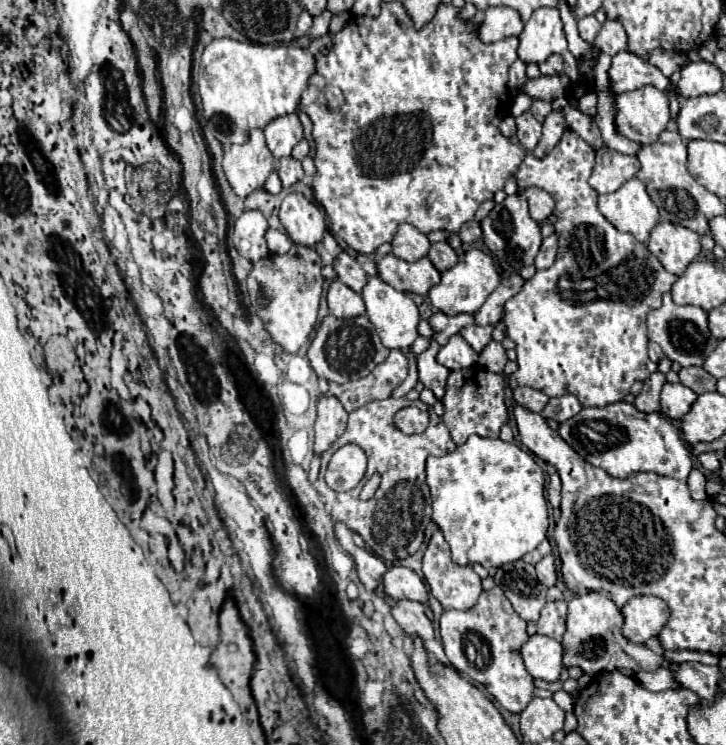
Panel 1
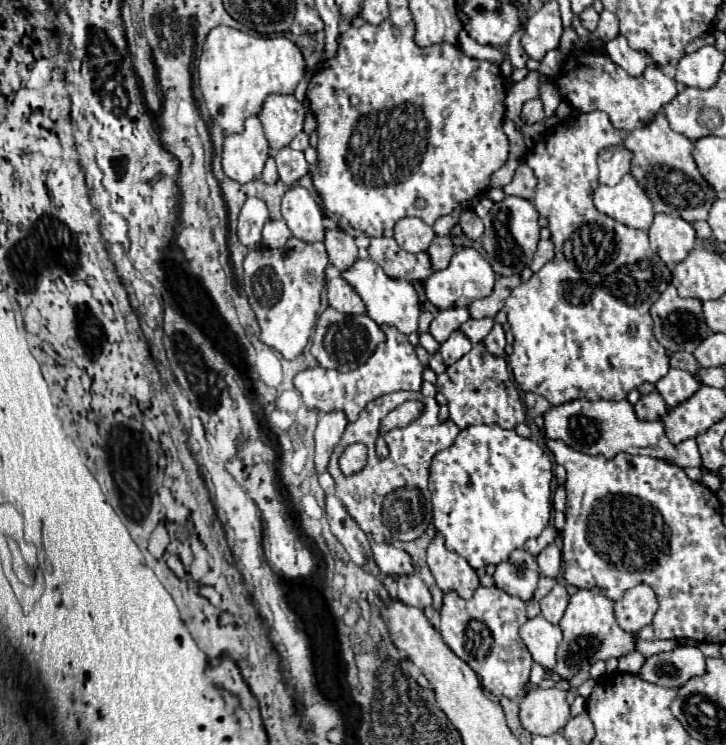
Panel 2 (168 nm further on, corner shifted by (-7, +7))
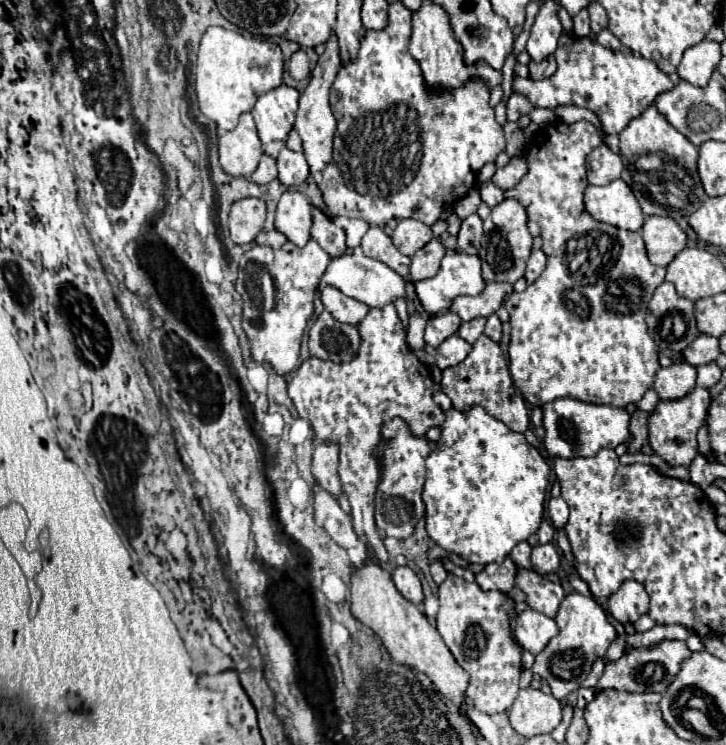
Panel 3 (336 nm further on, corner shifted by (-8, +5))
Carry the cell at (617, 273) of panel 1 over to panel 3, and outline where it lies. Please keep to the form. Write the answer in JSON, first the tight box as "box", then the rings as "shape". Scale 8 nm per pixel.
{"box":[504,121,666,407],"shape":[[[554,121],[534,137],[526,155],[526,177],[522,177],[512,191],[504,193],[504,197],[518,199],[526,207],[528,217],[540,225],[542,249],[548,257],[542,275],[528,285],[526,291],[512,293],[504,303],[512,325],[508,347],[510,375],[530,405],[542,407],[554,399],[572,397],[586,403],[626,407],[628,403],[638,403],[642,399],[646,389],[654,385],[654,375],[660,369],[660,349],[646,331],[644,315],[656,287],[664,283],[666,269],[648,261],[640,233],[596,221],[582,201],[588,187],[586,157],[602,143],[604,137],[590,121],[576,121],[572,125]]]}

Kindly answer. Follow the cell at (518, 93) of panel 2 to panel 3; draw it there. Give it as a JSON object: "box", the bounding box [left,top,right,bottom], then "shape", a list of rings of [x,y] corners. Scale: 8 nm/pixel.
{"box":[512,35,674,133],"shape":[[[562,35],[558,41],[558,49],[554,53],[558,69],[552,77],[534,81],[530,77],[522,79],[514,75],[512,91],[526,95],[534,107],[548,107],[554,109],[558,105],[578,105],[590,109],[602,121],[602,129],[610,133],[620,133],[632,119],[640,117],[660,93],[666,93],[674,87],[670,77],[660,71],[652,61],[624,49],[624,51],[610,51],[596,43],[590,37],[570,37]]]}

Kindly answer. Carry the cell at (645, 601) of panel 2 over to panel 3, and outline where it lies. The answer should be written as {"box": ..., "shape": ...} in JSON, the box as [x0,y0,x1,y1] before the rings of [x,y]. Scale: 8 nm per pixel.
{"box":[608,579,650,623],"shape":[[[634,579],[624,581],[622,587],[608,599],[608,611],[620,623],[636,623],[648,613],[648,607],[650,597],[646,589]]]}

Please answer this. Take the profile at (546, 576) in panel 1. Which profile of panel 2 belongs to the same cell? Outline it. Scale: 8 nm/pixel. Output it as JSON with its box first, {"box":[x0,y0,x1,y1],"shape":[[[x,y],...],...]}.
{"box":[537,545,561,577],"shape":[[[547,545],[539,555],[537,555],[537,565],[541,575],[545,577],[557,577],[561,569],[561,551],[555,545]]]}

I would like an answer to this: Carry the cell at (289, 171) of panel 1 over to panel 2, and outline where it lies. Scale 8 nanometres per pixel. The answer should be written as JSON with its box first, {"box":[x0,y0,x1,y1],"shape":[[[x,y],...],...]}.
{"box":[275,147,309,185],"shape":[[[291,147],[279,149],[275,153],[275,163],[277,163],[277,169],[279,169],[279,179],[285,185],[297,183],[309,171],[309,165],[305,161],[303,151],[293,151]]]}

